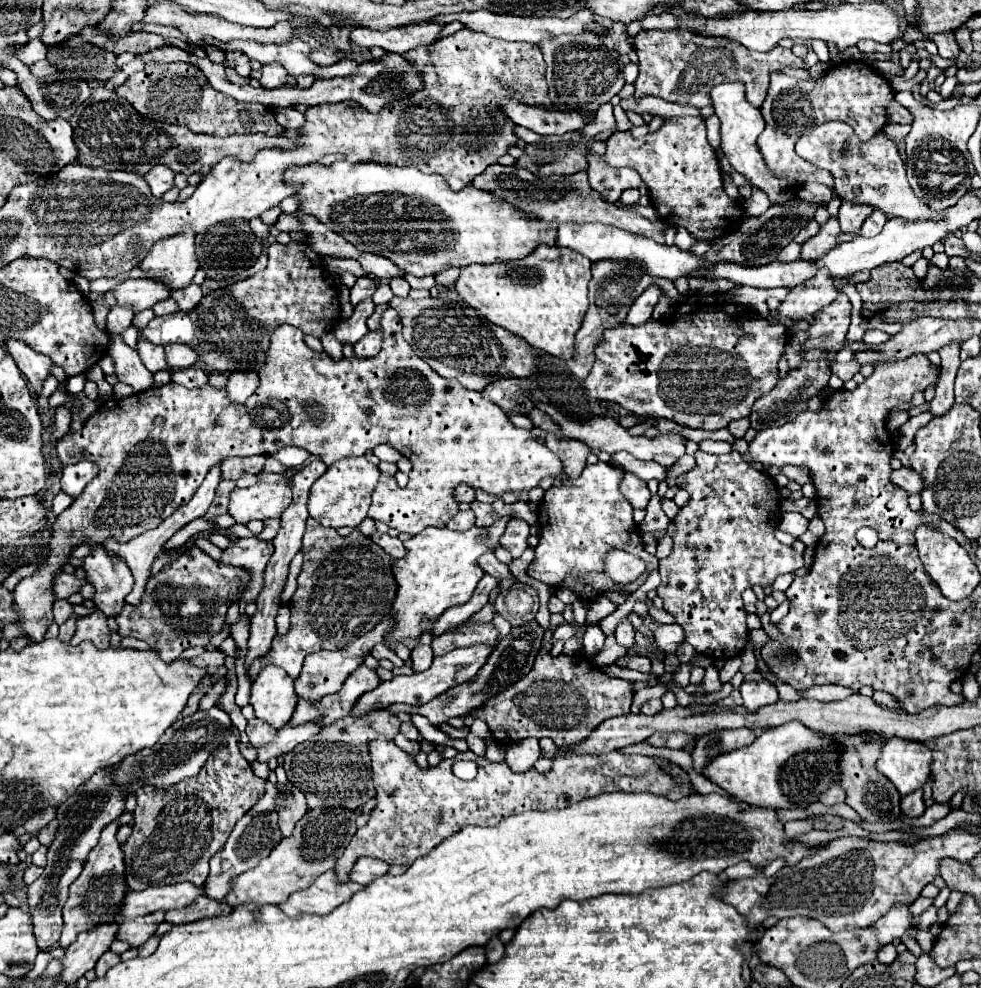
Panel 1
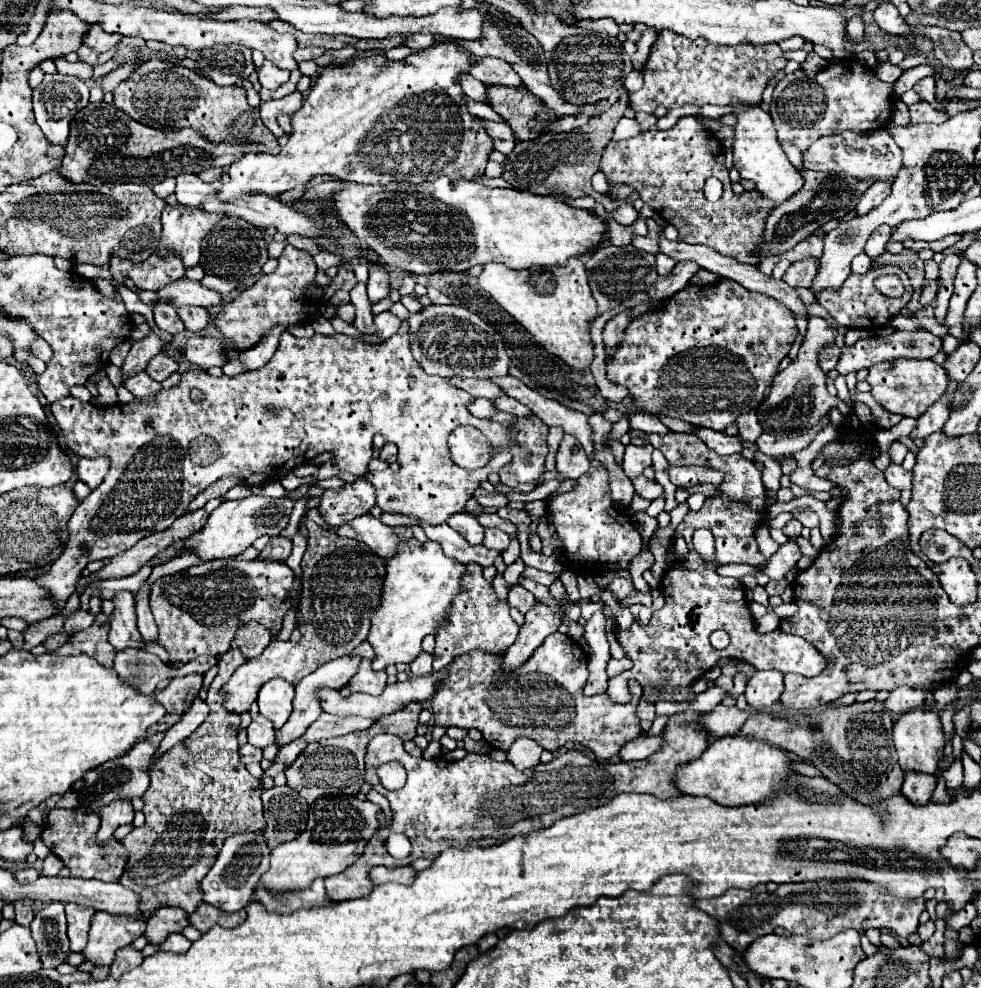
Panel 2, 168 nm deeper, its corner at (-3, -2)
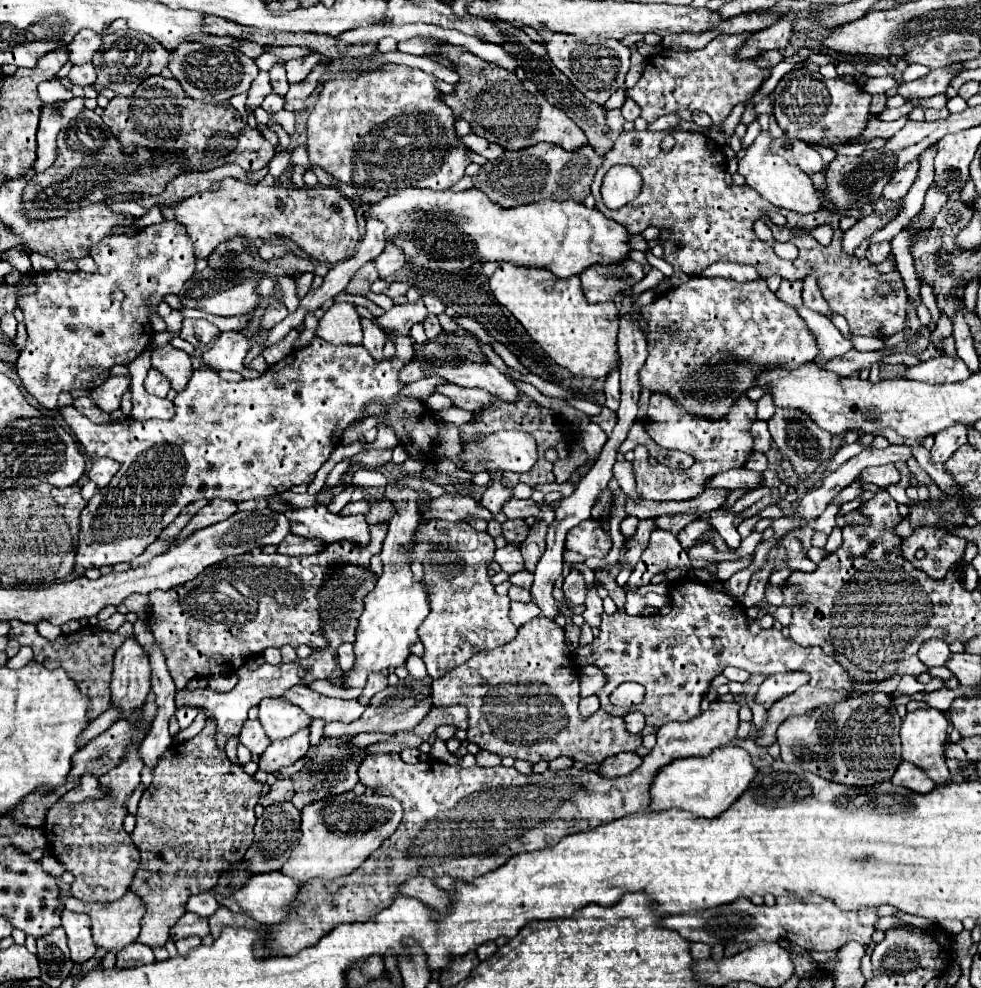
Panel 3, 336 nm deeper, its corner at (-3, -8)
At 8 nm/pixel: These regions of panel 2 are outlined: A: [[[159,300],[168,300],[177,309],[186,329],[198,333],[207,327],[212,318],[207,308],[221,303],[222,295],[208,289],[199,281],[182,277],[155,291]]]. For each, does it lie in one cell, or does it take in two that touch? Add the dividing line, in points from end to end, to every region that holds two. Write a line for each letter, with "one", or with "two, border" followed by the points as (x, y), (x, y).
A: two, border (176, 308), (179, 305), (185, 304), (199, 305), (206, 308)

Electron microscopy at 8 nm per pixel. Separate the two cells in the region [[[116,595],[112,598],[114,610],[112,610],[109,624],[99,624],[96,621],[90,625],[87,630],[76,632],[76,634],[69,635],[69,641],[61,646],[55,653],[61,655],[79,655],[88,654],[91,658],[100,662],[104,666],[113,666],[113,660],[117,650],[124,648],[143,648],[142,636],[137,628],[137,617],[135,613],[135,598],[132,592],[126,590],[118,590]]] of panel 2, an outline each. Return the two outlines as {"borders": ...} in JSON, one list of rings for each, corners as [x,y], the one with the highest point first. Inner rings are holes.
{"borders":[[[[118,590],[115,594],[112,598],[114,610],[109,615],[108,641],[116,651],[128,647],[142,649],[145,642],[137,628],[133,593]]],[[[94,621],[87,630],[69,635],[69,641],[55,653],[72,656],[88,654],[104,666],[113,666],[117,651],[110,645],[108,638],[109,624],[99,624]]]]}

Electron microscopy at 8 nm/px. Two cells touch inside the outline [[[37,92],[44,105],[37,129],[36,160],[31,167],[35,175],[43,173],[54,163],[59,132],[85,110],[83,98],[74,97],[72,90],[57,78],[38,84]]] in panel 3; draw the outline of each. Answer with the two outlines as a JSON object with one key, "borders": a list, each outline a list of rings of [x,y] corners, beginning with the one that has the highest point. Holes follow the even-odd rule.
{"borders":[[[[59,79],[45,80],[37,86],[37,92],[44,105],[55,105],[72,100],[74,93],[59,82]]],[[[73,97],[65,103],[43,105],[37,129],[36,160],[32,164],[32,174],[43,173],[56,160],[57,136],[59,132],[85,110],[83,98]]]]}

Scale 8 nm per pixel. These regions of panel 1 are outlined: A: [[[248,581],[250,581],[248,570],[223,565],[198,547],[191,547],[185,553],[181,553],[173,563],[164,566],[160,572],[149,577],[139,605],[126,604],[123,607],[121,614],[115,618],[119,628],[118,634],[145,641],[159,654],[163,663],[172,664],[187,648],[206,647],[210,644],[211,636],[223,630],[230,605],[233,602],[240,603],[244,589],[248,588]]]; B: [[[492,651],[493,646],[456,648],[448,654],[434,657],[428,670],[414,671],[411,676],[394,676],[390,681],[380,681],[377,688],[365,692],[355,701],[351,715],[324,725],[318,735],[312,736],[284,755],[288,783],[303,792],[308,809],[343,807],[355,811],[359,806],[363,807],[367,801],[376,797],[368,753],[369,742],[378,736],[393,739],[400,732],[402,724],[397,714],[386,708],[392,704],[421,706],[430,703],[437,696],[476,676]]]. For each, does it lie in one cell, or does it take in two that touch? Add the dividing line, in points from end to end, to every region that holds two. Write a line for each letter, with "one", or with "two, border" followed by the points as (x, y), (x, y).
A: one
B: two, border (385, 709), (373, 710), (360, 716), (350, 715)

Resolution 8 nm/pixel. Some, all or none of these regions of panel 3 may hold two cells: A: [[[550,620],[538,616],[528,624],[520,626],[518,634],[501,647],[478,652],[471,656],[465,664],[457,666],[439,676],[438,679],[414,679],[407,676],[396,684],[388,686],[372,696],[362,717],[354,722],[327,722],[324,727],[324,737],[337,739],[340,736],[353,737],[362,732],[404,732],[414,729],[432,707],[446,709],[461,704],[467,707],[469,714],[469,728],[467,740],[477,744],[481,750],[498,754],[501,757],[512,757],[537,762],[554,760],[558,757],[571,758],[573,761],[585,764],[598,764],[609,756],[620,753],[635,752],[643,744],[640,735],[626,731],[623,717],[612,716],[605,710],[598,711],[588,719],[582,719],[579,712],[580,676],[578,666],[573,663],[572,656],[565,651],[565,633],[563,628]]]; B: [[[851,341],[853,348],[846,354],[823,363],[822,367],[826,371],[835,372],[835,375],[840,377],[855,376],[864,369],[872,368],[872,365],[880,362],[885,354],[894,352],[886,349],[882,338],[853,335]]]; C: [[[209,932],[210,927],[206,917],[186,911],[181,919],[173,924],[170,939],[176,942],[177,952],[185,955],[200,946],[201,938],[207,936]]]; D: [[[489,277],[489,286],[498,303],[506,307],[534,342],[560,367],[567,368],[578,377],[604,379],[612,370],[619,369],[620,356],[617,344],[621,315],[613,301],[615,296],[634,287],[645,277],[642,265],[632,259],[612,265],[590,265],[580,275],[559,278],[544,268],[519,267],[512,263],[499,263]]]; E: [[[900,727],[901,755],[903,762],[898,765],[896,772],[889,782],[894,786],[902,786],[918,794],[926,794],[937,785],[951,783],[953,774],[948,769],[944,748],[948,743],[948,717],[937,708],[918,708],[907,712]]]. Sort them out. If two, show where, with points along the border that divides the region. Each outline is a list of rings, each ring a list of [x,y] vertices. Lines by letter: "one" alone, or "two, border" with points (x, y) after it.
A: two, border (431, 679), (430, 690), (433, 706)
B: two, border (853, 347), (860, 351), (885, 350)
C: two, border (200, 939), (196, 935), (189, 935), (178, 938), (175, 941)
D: two, border (579, 275), (581, 291), (590, 303), (596, 304), (606, 300), (612, 301)
E: two, border (903, 761), (907, 760), (918, 765), (937, 784)

